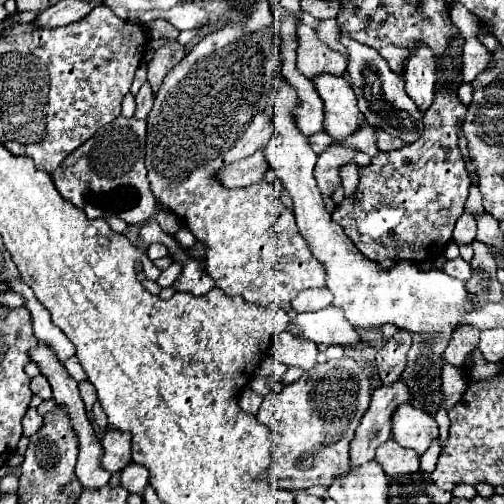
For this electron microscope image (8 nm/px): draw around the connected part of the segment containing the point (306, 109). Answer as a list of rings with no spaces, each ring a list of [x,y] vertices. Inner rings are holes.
[[[288,13],[282,15],[280,19],[280,27],[282,27],[282,57],[284,57],[284,65],[282,65],[282,75],[288,79],[290,85],[294,85],[300,93],[300,113],[296,113],[296,125],[300,125],[300,131],[304,135],[314,135],[324,131],[324,105],[320,95],[316,93],[312,81],[308,81],[298,69],[296,69],[296,45],[298,41],[294,39],[296,33],[296,25],[298,21],[294,17],[290,17]]]

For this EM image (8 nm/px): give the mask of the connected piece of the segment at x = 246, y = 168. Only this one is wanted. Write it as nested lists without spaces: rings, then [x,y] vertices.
[[[258,151],[252,157],[246,157],[242,161],[236,161],[224,167],[222,173],[218,173],[218,177],[220,177],[220,183],[228,187],[250,187],[264,181],[264,175],[268,169],[270,165],[264,157],[264,151]]]

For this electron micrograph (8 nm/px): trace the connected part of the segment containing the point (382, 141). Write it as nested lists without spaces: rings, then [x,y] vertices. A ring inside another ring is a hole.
[[[378,131],[378,139],[376,139],[376,145],[380,151],[396,151],[396,149],[402,149],[406,143],[398,137],[392,137],[384,131]]]

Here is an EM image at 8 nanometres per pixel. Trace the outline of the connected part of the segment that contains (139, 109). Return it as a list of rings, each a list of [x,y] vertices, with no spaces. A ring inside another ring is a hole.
[[[144,83],[138,91],[138,95],[136,95],[136,113],[134,113],[134,117],[136,119],[146,119],[150,109],[152,109],[152,103],[154,103],[152,89],[150,89],[148,83]]]

